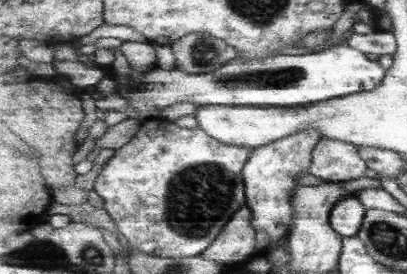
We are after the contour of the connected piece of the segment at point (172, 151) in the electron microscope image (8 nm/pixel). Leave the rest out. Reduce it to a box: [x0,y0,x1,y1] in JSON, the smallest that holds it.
[93,118,253,258]

